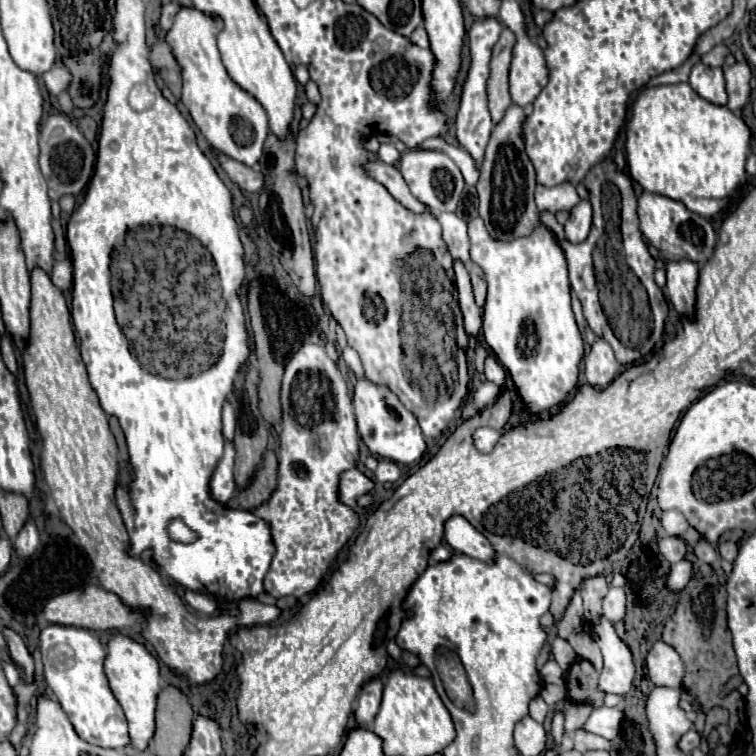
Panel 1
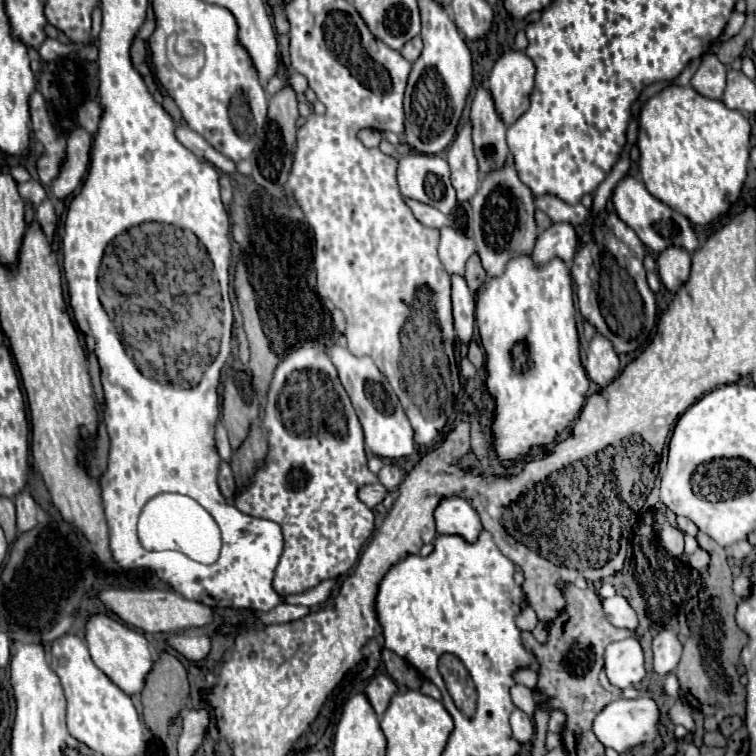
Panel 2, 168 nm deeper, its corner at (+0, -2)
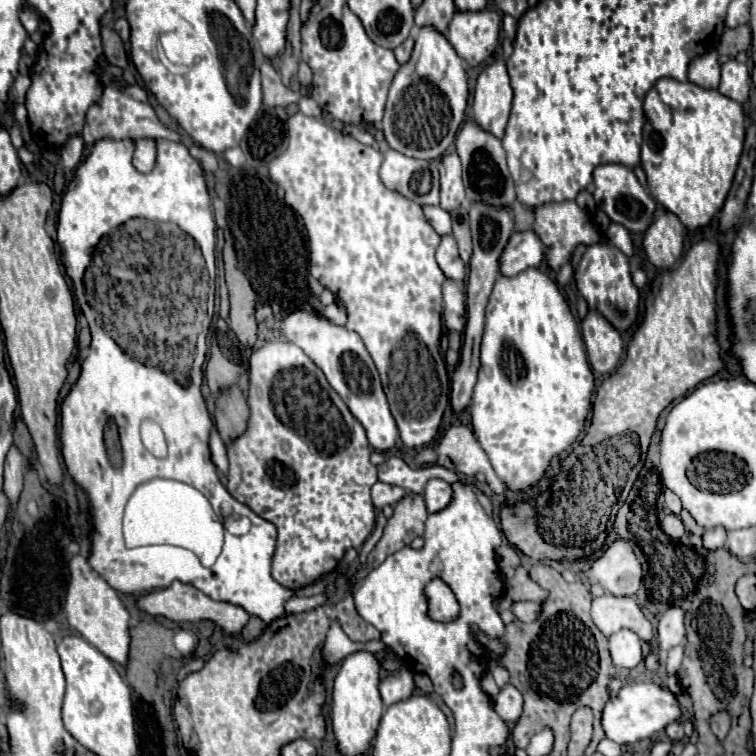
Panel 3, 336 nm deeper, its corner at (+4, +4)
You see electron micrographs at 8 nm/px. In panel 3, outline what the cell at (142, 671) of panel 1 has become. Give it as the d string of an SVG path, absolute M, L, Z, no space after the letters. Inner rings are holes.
M80 554L70 558L70 584L66 594L66 618L72 628L76 628L92 646L96 646L104 656L118 664L126 664L128 660L128 646L130 646L130 614L124 608L122 600L118 598L116 590L110 588L110 584L94 572L94 568L88 564L88 560Z

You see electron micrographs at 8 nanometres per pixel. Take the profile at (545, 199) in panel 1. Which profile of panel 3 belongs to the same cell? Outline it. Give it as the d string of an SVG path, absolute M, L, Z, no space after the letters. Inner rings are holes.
M562 202L562 204L544 204L540 208L536 208L536 220L532 230L538 232L538 236L542 236L542 244L546 244L546 262L552 270L558 270L562 264L566 264L572 256L572 252L576 250L576 246L584 244L598 244L604 238L600 238L598 228L592 222L592 216L586 214L576 202Z

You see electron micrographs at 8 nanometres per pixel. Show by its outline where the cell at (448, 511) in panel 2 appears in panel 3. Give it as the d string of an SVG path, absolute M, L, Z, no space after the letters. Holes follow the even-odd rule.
M438 478L426 482L424 500L426 500L426 508L428 508L430 514L442 510L450 502L450 498L452 498L452 488L450 488L448 482L438 480Z

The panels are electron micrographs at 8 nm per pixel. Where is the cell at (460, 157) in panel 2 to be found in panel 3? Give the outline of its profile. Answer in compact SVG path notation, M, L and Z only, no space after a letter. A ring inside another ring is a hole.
M448 152L440 164L440 206L446 212L454 212L464 202L464 184L462 184L462 166L456 152Z

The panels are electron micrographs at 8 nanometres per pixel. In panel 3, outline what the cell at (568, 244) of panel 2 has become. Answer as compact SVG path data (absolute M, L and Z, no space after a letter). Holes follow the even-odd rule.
M528 230L528 232L514 232L502 250L502 276L516 276L518 272L524 272L528 268L538 266L544 260L546 248L540 242L540 238Z

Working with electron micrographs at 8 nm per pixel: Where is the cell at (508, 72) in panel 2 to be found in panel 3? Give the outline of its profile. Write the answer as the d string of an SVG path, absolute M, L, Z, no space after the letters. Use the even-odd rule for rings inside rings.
M500 60L486 66L478 76L472 104L474 122L482 130L502 138L504 128L508 124L510 106L512 106L510 78L506 72L506 64Z

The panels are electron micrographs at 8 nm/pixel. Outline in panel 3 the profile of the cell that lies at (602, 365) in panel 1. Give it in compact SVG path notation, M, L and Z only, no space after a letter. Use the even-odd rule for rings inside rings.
M588 310L586 318L582 320L582 340L586 344L588 362L594 372L608 374L618 368L624 352L624 342L620 332L604 316Z

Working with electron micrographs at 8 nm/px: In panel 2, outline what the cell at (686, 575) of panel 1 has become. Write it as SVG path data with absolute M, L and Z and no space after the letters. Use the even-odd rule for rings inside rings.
M698 548L692 556L690 556L690 560L688 560L688 564L694 568L694 570L702 570L702 568L706 568L708 566L708 552L706 550L702 550L702 548Z

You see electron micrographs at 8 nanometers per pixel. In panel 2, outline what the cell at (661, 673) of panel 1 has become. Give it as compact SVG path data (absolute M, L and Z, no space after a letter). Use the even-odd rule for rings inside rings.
M662 630L654 642L654 670L658 676L666 676L676 670L680 656L682 656L682 644L678 642L676 634L670 630Z

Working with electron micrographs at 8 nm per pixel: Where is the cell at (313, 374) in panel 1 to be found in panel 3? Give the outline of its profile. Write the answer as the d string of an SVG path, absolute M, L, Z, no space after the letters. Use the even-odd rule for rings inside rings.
M274 340L252 348L248 376L248 428L226 448L230 460L228 492L276 526L278 538L272 556L272 578L284 588L300 590L320 580L320 576L330 574L344 558L344 552L348 548L360 548L374 530L376 512L370 500L370 488L378 480L376 466L370 462L370 444L364 426L350 414L322 370L296 344ZM282 444L288 448L284 450Z

